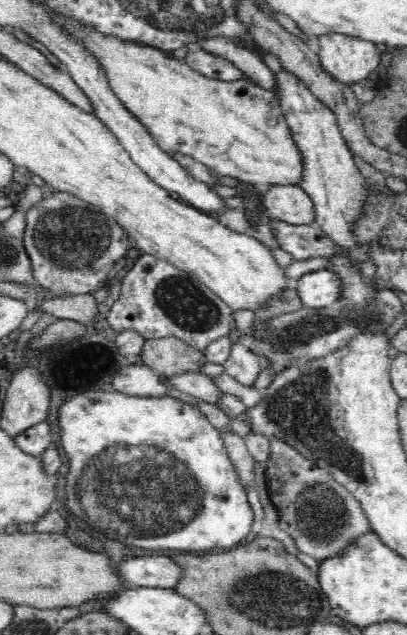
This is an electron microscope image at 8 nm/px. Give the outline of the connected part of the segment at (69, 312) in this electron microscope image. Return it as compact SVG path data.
M83 293L70 298L54 297L46 301L36 301L37 307L46 315L52 315L60 320L72 320L92 328L95 319L100 315L93 293Z

